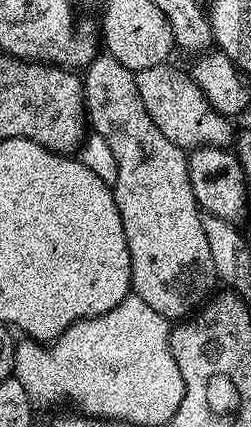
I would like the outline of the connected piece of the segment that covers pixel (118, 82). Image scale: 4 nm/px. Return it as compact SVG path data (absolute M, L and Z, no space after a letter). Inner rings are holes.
M97 55L86 75L82 83L87 123L110 145L110 160L116 163L114 195L130 250L132 292L168 321L183 321L213 295L218 284L210 245L202 230L200 204L190 186L185 149L174 146L154 126L146 106L142 106L136 73L122 66L118 58Z

